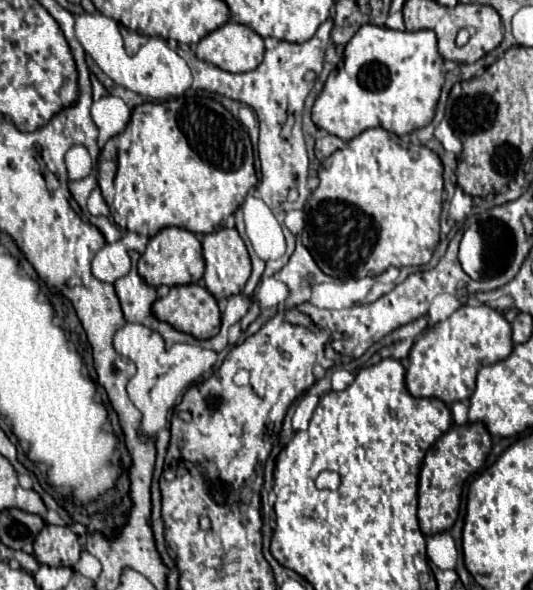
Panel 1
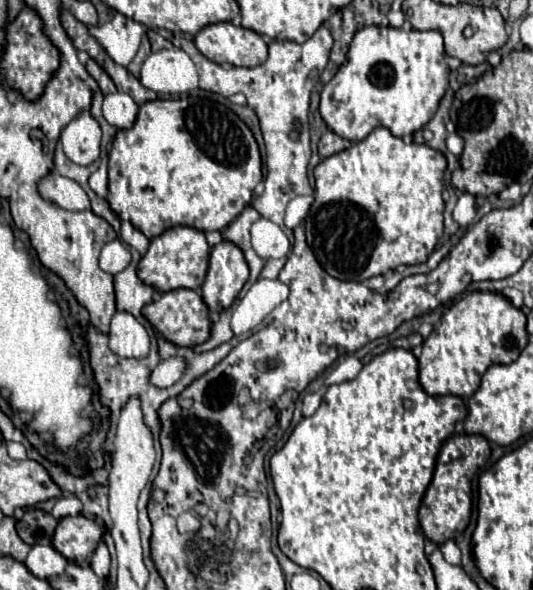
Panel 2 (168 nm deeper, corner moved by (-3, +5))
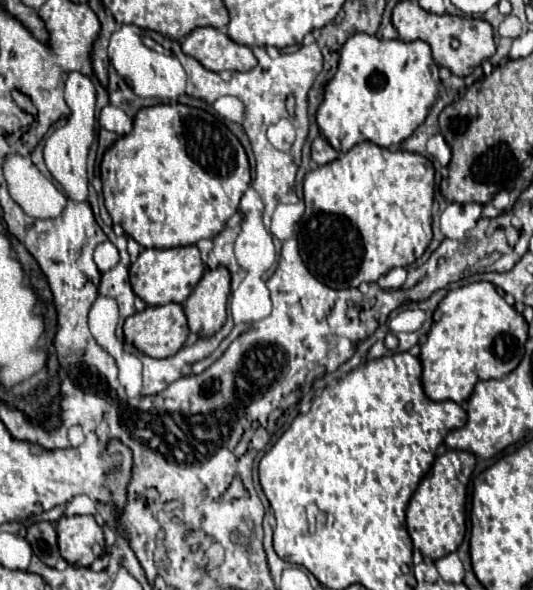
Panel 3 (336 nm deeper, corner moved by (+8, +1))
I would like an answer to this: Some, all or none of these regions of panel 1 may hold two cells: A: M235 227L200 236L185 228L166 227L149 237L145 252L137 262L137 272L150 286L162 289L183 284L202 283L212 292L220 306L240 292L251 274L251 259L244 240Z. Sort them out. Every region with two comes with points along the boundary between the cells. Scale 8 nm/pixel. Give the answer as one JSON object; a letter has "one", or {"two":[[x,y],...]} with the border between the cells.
{"A":{"two":[[200,236],[204,261],[202,282]]}}

